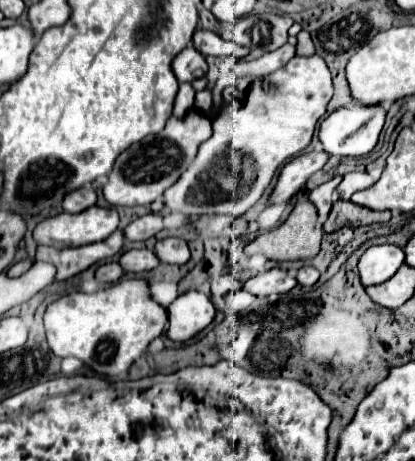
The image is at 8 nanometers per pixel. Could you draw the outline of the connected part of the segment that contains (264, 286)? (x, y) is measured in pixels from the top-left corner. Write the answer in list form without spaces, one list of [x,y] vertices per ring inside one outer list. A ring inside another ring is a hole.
[[[271,268],[243,284],[243,290],[255,294],[255,296],[269,296],[269,294],[285,294],[295,286],[295,278],[291,278],[281,268]]]

